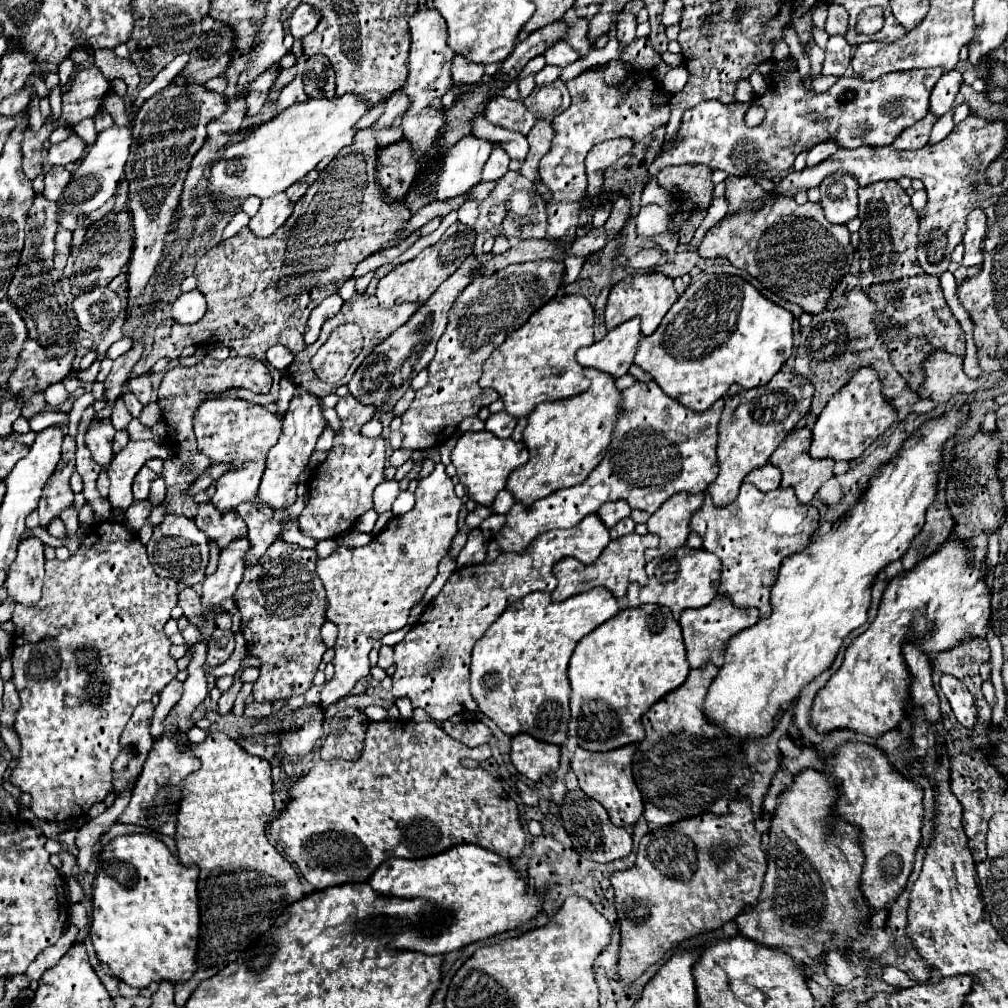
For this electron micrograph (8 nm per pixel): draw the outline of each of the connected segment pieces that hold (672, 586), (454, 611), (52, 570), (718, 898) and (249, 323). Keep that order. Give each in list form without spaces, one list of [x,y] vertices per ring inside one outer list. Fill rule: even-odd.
[[[683,546],[675,550],[675,554],[663,554],[647,562],[647,576],[649,584],[647,586],[631,586],[631,592],[627,592],[629,606],[639,606],[639,604],[661,604],[667,606],[673,612],[673,618],[679,620],[679,614],[687,608],[701,608],[707,606],[717,594],[715,586],[719,586],[719,574],[721,574],[721,562],[715,554],[699,548],[689,548]]]
[[[591,514],[569,530],[551,530],[537,536],[523,554],[503,552],[491,564],[457,568],[439,596],[427,604],[413,630],[395,644],[393,696],[407,696],[415,708],[423,708],[429,718],[441,722],[465,710],[475,712],[479,706],[469,690],[469,664],[471,650],[485,634],[485,628],[489,628],[511,602],[521,600],[525,594],[535,590],[553,592],[555,578],[551,568],[555,562],[571,556],[583,564],[591,564],[599,558],[609,540],[607,526],[599,522],[597,514]]]
[[[105,520],[99,524],[93,524],[91,530],[87,530],[87,536],[83,538],[79,550],[69,556],[69,560],[47,560],[45,562],[45,584],[43,584],[43,596],[39,604],[35,606],[23,606],[15,604],[13,612],[13,624],[15,624],[15,634],[13,634],[13,684],[19,692],[21,698],[21,708],[17,710],[15,716],[15,732],[21,740],[21,756],[19,764],[11,774],[11,784],[21,788],[21,792],[31,794],[31,810],[35,812],[37,818],[47,820],[47,822],[65,822],[73,820],[79,816],[85,816],[89,808],[95,802],[103,802],[105,796],[111,792],[111,764],[119,754],[119,736],[133,712],[133,708],[143,702],[151,700],[153,692],[161,692],[177,674],[177,664],[169,656],[169,646],[171,640],[165,636],[163,626],[171,618],[171,610],[177,604],[177,582],[175,578],[159,578],[147,558],[145,546],[139,542],[139,538],[123,524],[117,520]]]
[[[747,798],[731,800],[727,814],[715,816],[707,812],[647,832],[639,842],[635,866],[625,872],[615,872],[609,878],[611,886],[615,888],[615,908],[621,922],[621,980],[631,984],[681,940],[707,930],[717,930],[725,922],[733,920],[739,912],[743,912],[747,904],[755,904],[761,892],[765,870],[767,858],[761,848],[761,834],[757,834],[755,816]]]
[[[397,92],[391,94],[381,118],[373,127],[358,131],[355,142],[343,148],[327,164],[327,168],[319,172],[319,178],[307,188],[305,196],[301,196],[299,202],[295,204],[291,218],[287,218],[287,222],[279,226],[275,234],[267,238],[257,238],[251,234],[249,228],[243,228],[239,234],[223,240],[221,244],[213,246],[203,258],[199,258],[195,266],[195,276],[197,276],[197,290],[201,290],[203,296],[207,298],[205,318],[199,320],[197,324],[177,324],[173,320],[161,322],[155,330],[155,342],[151,354],[143,356],[135,364],[131,376],[147,374],[159,358],[167,356],[175,360],[179,358],[185,346],[197,346],[197,344],[223,344],[237,352],[237,350],[245,350],[245,342],[247,346],[251,346],[255,342],[265,344],[265,340],[275,338],[269,342],[283,344],[293,354],[297,354],[305,346],[303,332],[311,310],[319,306],[327,296],[335,294],[343,286],[343,282],[347,282],[353,276],[355,266],[369,254],[377,252],[379,248],[385,248],[387,242],[393,238],[393,234],[411,218],[411,212],[401,202],[387,202],[387,194],[379,186],[379,178],[377,178],[379,144],[375,138],[376,133],[383,128],[399,126],[407,106],[409,100],[403,94]]]

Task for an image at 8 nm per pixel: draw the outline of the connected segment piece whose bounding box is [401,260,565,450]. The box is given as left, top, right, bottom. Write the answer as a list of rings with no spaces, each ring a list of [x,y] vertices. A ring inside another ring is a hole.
[[[549,260],[545,264],[511,264],[491,276],[475,278],[459,294],[449,310],[449,324],[437,342],[435,358],[427,368],[429,382],[425,388],[415,392],[415,400],[401,416],[403,448],[425,450],[431,446],[441,446],[445,438],[457,430],[463,418],[475,416],[479,408],[489,406],[499,398],[495,392],[483,392],[477,384],[483,362],[513,330],[523,326],[535,310],[557,294],[563,272],[565,266],[557,260]]]

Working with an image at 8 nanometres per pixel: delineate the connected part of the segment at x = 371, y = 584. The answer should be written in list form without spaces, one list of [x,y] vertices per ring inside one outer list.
[[[439,462],[429,476],[419,480],[413,510],[403,516],[393,516],[385,530],[367,546],[339,546],[331,556],[317,562],[317,574],[327,592],[327,620],[339,630],[333,646],[335,676],[325,682],[321,692],[323,708],[347,696],[355,682],[369,674],[371,666],[367,656],[373,642],[407,624],[409,610],[423,598],[427,586],[437,576],[437,564],[447,554],[459,530],[457,516],[463,504],[455,496],[453,486],[453,480],[445,474],[445,466]]]

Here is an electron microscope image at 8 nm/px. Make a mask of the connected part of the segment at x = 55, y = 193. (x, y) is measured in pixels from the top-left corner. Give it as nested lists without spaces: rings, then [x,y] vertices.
[[[63,166],[51,168],[51,170],[45,174],[45,190],[43,190],[45,198],[49,198],[49,200],[55,202],[55,200],[61,196],[63,188],[67,186],[69,178],[71,178],[71,174],[69,174]]]

